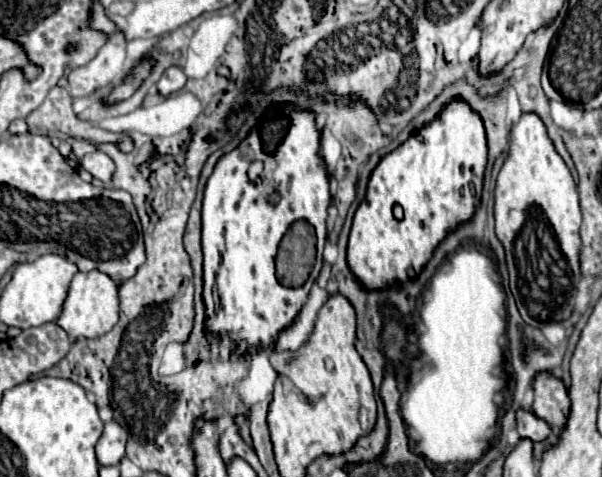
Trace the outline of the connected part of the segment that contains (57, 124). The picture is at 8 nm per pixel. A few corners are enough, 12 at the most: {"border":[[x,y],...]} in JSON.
{"border":[[52,87],[28,117],[30,129],[64,133],[92,143],[118,143],[132,139],[84,123],[72,111],[64,87]]}

